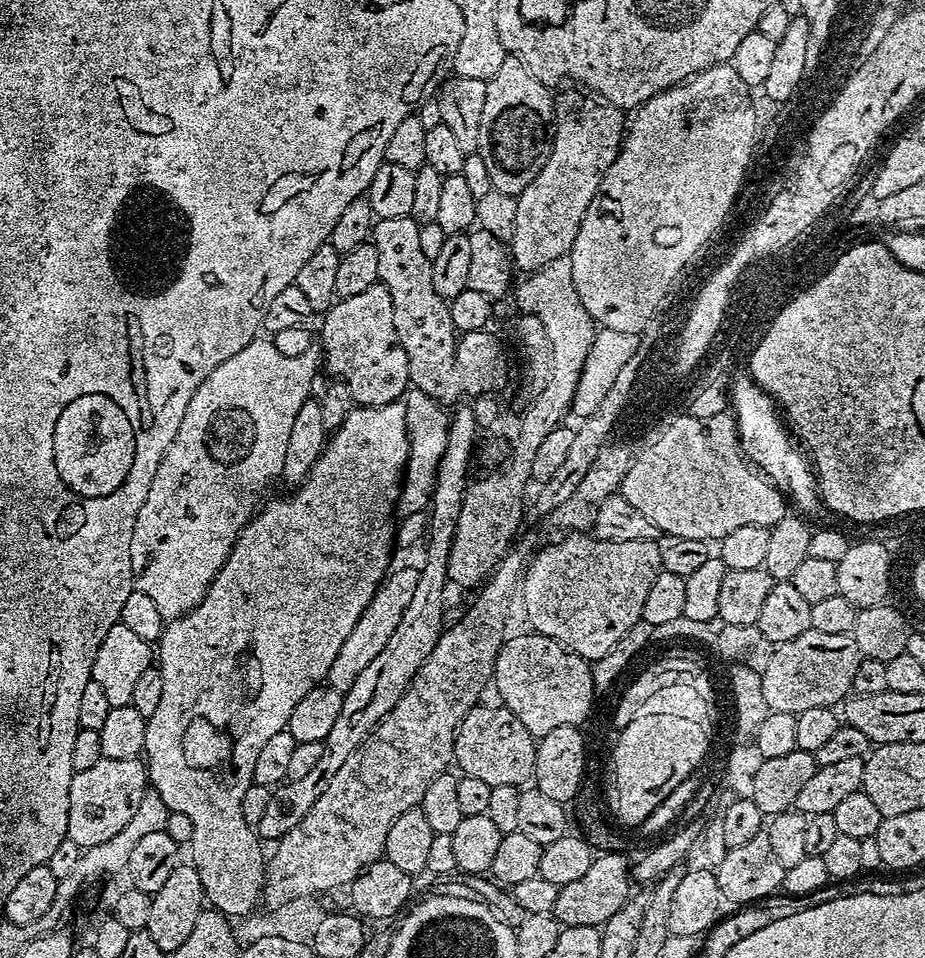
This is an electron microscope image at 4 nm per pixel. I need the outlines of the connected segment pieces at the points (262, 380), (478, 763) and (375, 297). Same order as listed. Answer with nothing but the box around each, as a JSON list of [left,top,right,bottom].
[[128,334,312,610],[456,706,537,786],[328,278,408,401]]

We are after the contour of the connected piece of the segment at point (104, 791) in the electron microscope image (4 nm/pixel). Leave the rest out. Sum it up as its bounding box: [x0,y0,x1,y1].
[64,756,146,849]

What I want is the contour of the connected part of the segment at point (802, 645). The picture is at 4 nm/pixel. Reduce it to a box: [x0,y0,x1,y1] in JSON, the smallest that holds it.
[762,626,870,710]

